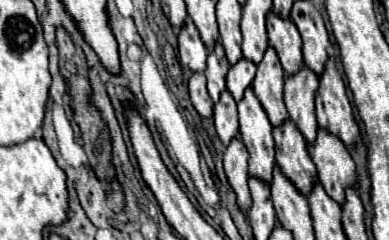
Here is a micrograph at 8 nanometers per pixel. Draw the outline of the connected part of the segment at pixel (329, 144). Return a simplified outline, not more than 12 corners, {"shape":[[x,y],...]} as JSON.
{"shape":[[326,130],[308,146],[320,184],[340,206],[358,182],[348,148]]}

